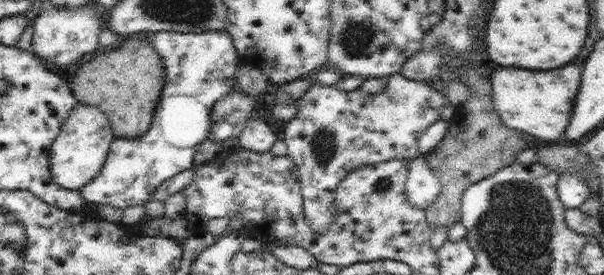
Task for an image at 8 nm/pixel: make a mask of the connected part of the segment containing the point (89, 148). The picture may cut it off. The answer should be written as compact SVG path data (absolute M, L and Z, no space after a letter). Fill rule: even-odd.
M78 105L64 119L60 133L51 147L49 165L51 177L64 189L80 190L88 185L104 167L111 143L115 140L108 117L90 105Z

